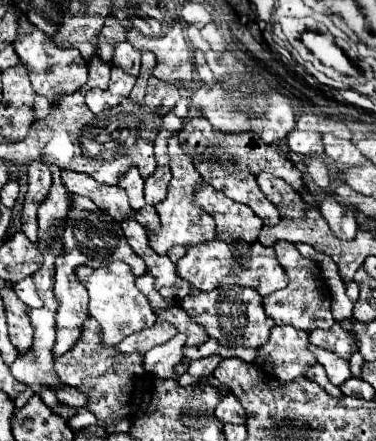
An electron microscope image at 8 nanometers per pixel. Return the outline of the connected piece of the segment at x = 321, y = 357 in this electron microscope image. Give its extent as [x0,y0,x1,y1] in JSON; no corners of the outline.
[310,346,352,386]

